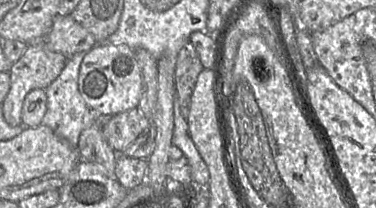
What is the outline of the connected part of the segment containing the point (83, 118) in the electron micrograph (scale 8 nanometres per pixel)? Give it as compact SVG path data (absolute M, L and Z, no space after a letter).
M79 52L67 59L66 65L59 76L45 89L47 95L47 110L42 124L50 127L59 137L67 140L77 148L81 132L91 124L106 123L111 115L96 115L86 105L78 90L78 76L81 62L88 52Z

